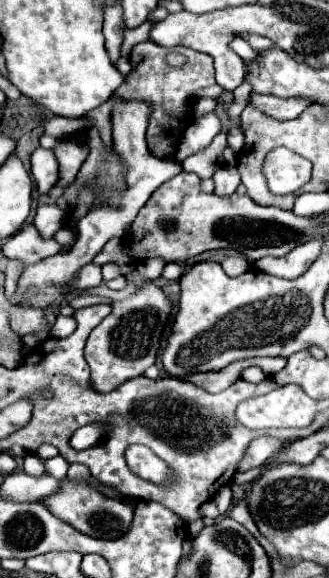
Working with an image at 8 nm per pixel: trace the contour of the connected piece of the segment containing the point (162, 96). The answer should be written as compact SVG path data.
M142 42L136 44L132 48L132 70L130 74L124 78L124 84L112 94L112 98L108 102L104 102L102 106L98 106L96 110L84 114L82 118L86 118L90 122L90 128L98 130L102 142L106 144L106 148L110 146L110 132L112 132L112 106L116 100L142 100L148 104L150 114L148 114L148 128L146 128L146 144L148 144L148 152L156 158L168 158L178 150L180 138L192 118L190 112L190 104L186 104L188 100L194 98L194 94L200 88L206 88L210 84L216 84L214 77L213 58L205 53L193 52L189 48L183 50L186 56L186 63L180 68L170 66L166 62L166 50L162 46L154 46L152 42Z

